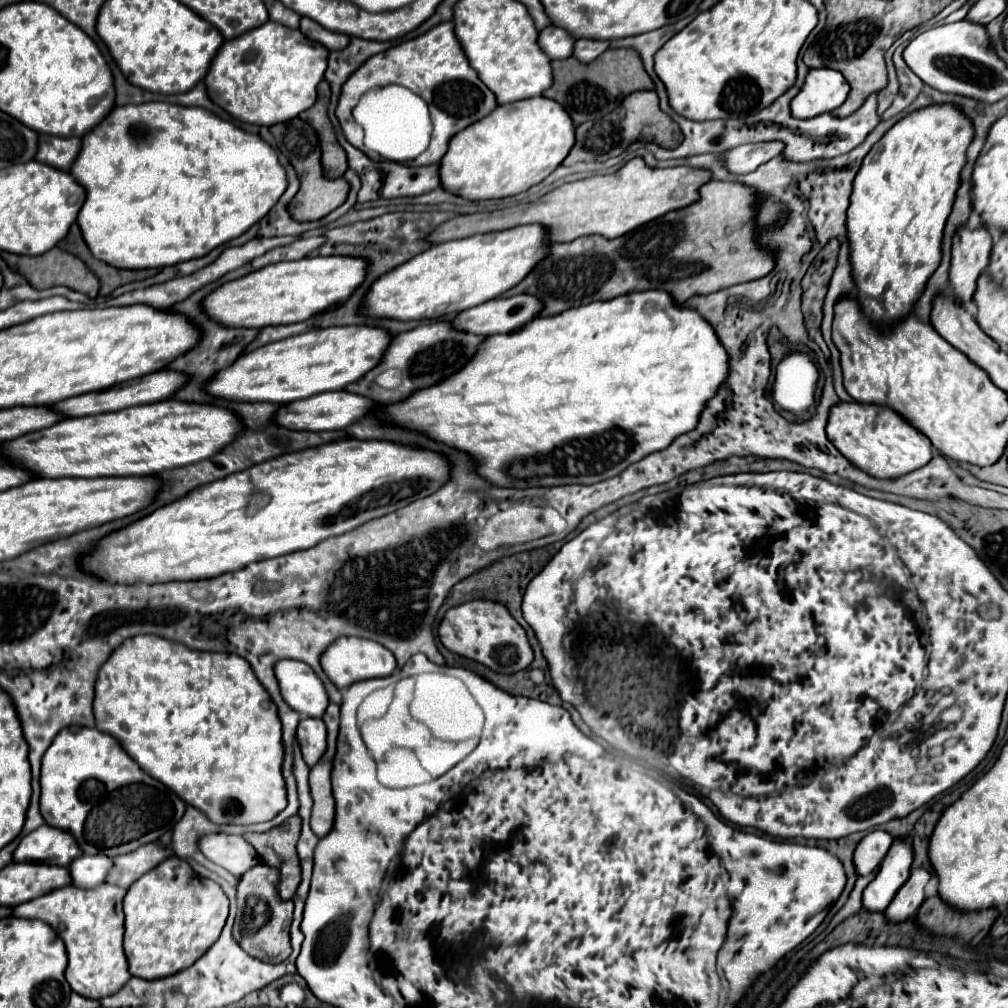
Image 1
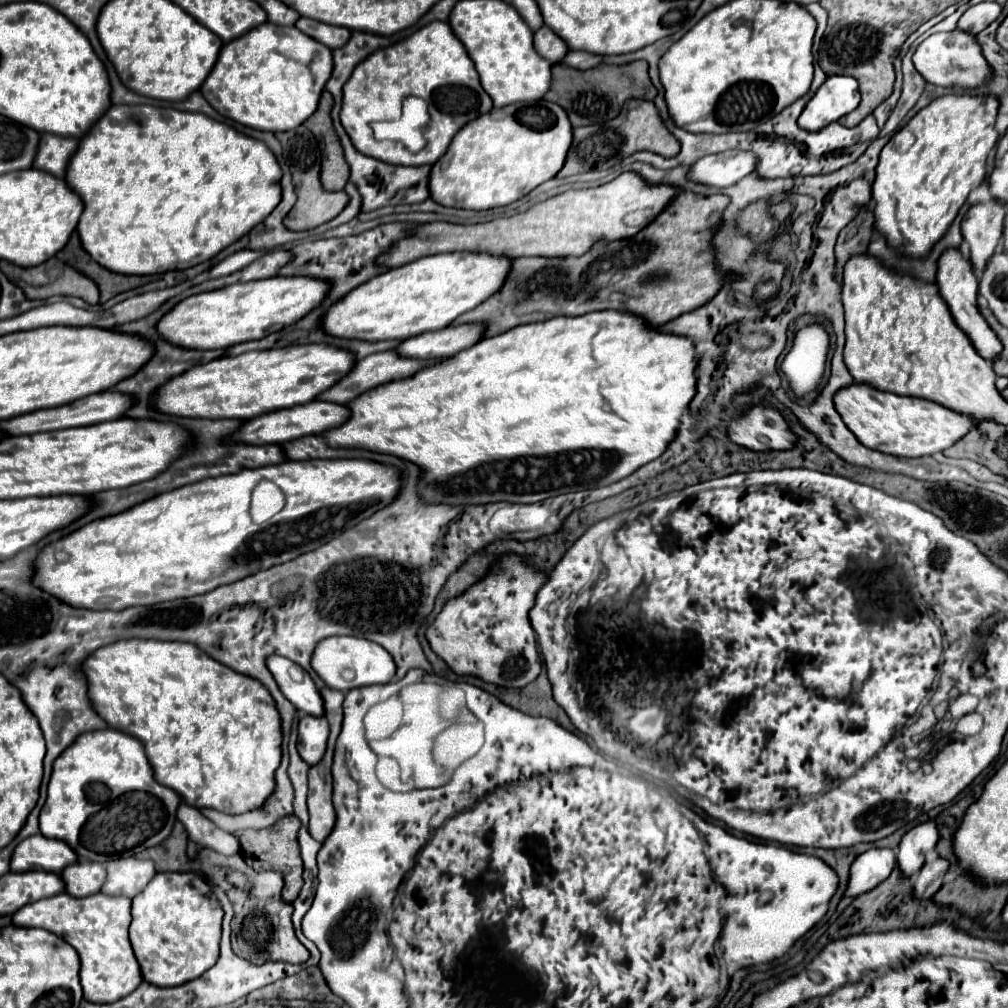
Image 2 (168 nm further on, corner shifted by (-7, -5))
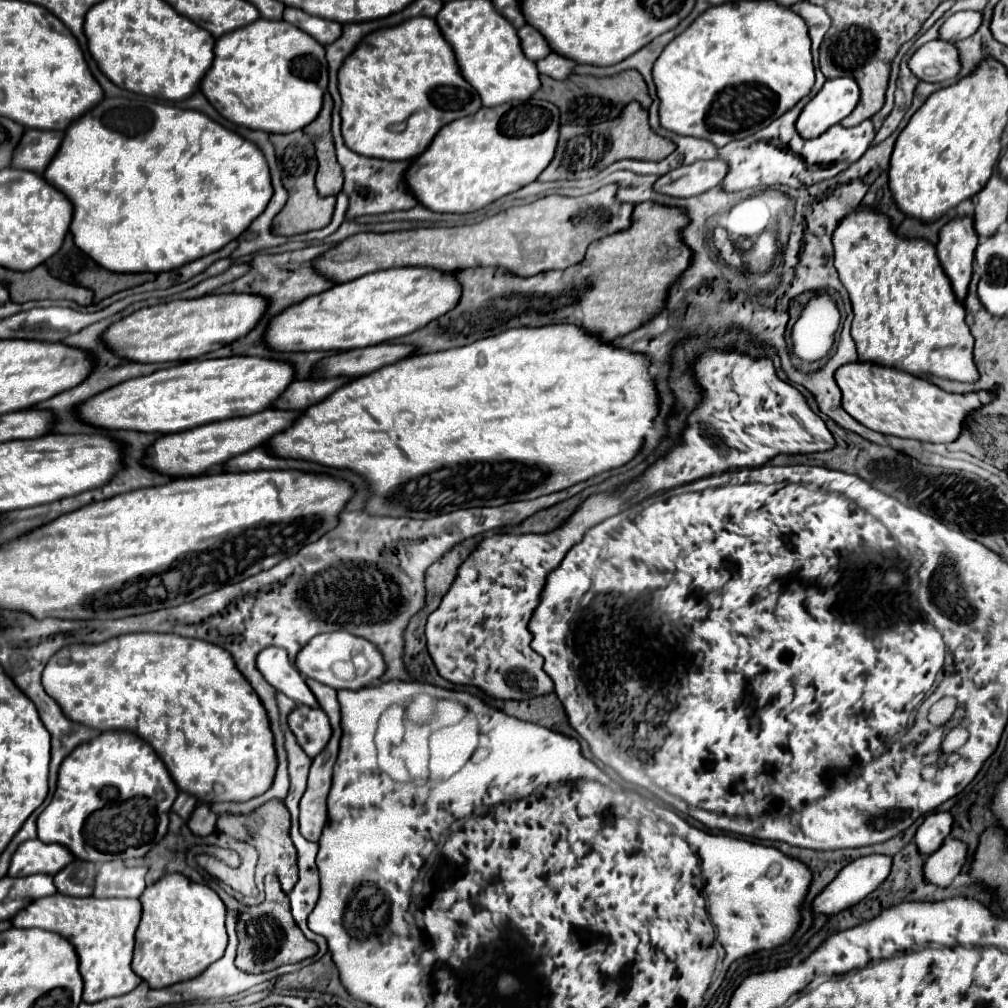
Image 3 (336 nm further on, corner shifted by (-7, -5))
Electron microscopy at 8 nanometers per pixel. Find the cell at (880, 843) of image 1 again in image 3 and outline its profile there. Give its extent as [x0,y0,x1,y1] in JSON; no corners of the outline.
[812,855,892,915]

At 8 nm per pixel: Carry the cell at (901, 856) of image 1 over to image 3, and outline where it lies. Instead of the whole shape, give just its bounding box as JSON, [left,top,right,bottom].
[916,811,954,855]

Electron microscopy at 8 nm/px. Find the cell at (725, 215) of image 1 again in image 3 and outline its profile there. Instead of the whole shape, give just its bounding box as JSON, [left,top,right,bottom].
[390,201,692,355]

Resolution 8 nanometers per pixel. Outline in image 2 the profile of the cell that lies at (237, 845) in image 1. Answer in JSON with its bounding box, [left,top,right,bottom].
[178,803,240,857]

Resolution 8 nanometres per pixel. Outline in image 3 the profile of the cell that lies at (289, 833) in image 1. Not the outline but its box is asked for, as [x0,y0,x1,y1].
[216,799,298,895]

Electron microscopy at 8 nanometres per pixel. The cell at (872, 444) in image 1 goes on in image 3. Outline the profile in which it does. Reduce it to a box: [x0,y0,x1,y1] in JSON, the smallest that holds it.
[836,361,992,443]

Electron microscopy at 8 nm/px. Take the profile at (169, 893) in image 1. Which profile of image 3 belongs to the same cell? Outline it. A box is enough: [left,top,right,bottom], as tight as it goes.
[132,873,228,985]

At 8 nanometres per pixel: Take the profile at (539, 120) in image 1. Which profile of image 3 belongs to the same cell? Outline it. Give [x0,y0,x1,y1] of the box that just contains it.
[406,99,560,213]

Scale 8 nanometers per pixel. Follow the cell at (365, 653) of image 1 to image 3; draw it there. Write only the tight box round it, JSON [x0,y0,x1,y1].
[294,633,384,689]

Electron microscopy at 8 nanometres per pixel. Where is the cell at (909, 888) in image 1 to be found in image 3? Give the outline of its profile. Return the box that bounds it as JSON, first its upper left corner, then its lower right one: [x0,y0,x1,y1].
[924,837,968,887]

